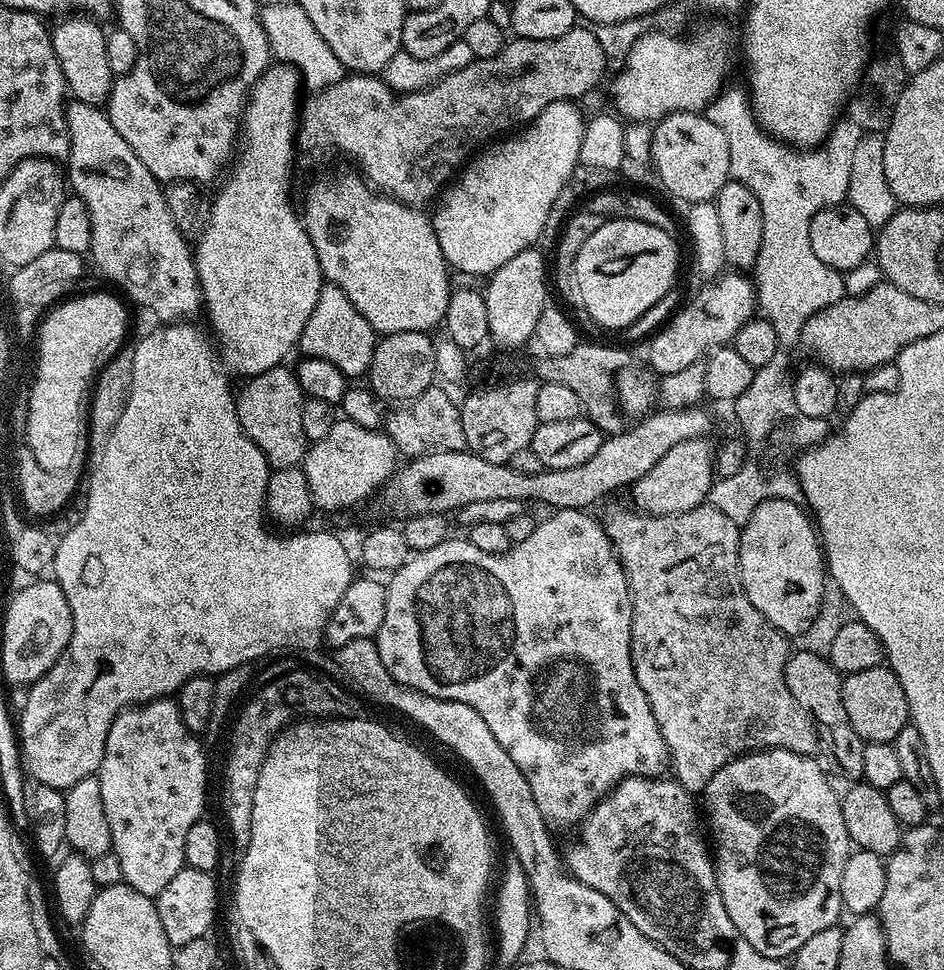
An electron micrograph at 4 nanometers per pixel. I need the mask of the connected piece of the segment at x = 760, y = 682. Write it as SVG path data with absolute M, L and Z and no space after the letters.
M711 506L677 516L635 515L616 520L617 530L624 532L624 552L622 548L619 557L632 603L632 665L662 730L674 778L686 791L700 794L722 766L749 752L781 748L812 756L818 748L816 731L798 710L798 702L784 681L789 637L754 610L740 581L738 525Z

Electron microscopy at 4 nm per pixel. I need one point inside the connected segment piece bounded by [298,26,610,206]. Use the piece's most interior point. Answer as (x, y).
(408, 145)

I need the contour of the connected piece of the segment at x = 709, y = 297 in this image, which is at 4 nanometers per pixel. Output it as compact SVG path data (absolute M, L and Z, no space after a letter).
M728 270L715 277L704 288L700 304L688 304L681 312L672 316L672 321L648 344L646 363L657 377L678 374L686 366L701 363L713 348L727 345L738 334L740 327L753 319L757 311L756 289L747 275L736 270Z

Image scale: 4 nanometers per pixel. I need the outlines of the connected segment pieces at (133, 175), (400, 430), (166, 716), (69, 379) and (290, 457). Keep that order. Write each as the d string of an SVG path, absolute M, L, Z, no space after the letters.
M69 99L64 109L68 127L68 159L66 180L71 191L86 202L92 219L92 250L90 260L108 280L120 284L119 291L140 308L153 312L160 322L188 322L192 316L201 315L200 276L196 273L196 262L189 241L174 226L170 210L166 210L164 188L160 181L142 166L138 154L130 150L126 138L114 130L107 111L103 107Z
M439 386L426 389L417 400L405 403L392 417L385 419L383 431L392 439L397 453L404 458L425 456L427 452L462 452L468 447L462 431L460 404L452 401Z
M161 698L151 700L148 704L137 704L130 708L125 708L114 718L110 726L110 734L106 734L106 746L104 747L104 757L100 763L100 785L102 786L102 810L106 810L106 822L110 822L110 838L112 839L113 854L118 858L119 865L122 866L122 881L129 884L138 894L156 897L162 890L166 890L166 885L174 879L174 874L178 874L184 869L184 851L186 850L186 834L194 822L198 822L205 815L204 795L208 792L208 760L204 757L204 748L200 745L201 737L197 733L191 732L182 722L179 703L172 698Z
M96 292L93 296L80 296L77 300L68 300L65 304L58 305L53 312L52 310L49 311L39 325L39 330L42 332L42 363L40 363L40 384L34 389L34 398L32 400L32 449L39 454L40 466L46 471L66 472L73 467L72 463L75 462L76 455L80 452L80 444L82 448L82 412L80 416L80 407L83 404L85 407L86 397L89 395L90 389L93 387L96 377L100 375L100 371L103 370L104 365L110 363L113 356L125 347L124 335L128 332L128 312L124 309L125 301L119 295L116 296L111 296L108 292Z
M277 366L270 370L262 370L262 374L257 376L249 376L243 383L244 389L236 396L236 413L246 438L250 438L250 442L254 442L258 450L262 450L269 469L297 467L303 461L304 453L308 451L310 442L306 434L302 434L302 406L306 397L304 391L298 386L295 371L288 366Z

